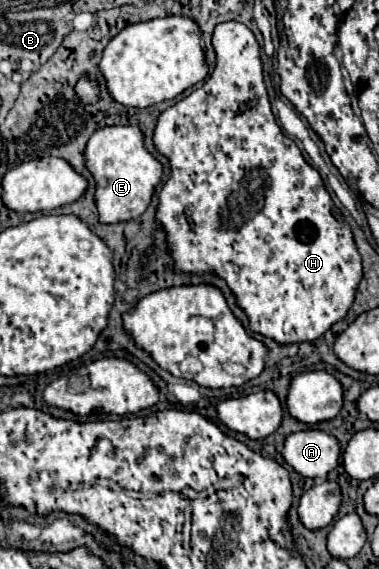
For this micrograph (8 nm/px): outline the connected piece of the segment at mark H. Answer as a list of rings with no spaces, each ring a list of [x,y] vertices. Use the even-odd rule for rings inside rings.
[[[238,21],[220,23],[214,29],[212,45],[216,49],[216,69],[212,71],[208,81],[200,89],[194,89],[188,97],[184,97],[178,103],[174,103],[174,105],[178,105],[176,109],[174,109],[174,105],[168,107],[158,117],[158,123],[156,123],[156,129],[154,129],[154,145],[156,145],[156,149],[162,155],[168,157],[170,167],[172,167],[172,175],[170,175],[170,179],[166,181],[166,185],[160,191],[160,205],[158,205],[156,219],[158,219],[160,225],[166,227],[168,245],[170,245],[172,257],[174,257],[174,267],[176,267],[176,255],[178,255],[178,271],[184,271],[184,273],[208,273],[210,271],[210,273],[216,273],[218,277],[226,279],[226,283],[234,291],[240,307],[250,317],[250,329],[252,331],[262,333],[266,337],[272,337],[278,343],[314,341],[324,331],[328,331],[336,321],[346,317],[346,313],[348,313],[348,309],[350,309],[350,305],[354,301],[356,287],[358,287],[358,283],[362,279],[360,253],[358,253],[358,249],[354,245],[354,237],[352,237],[350,225],[344,225],[344,219],[338,215],[338,211],[334,207],[334,201],[332,201],[330,193],[326,191],[320,173],[304,161],[302,151],[296,147],[296,143],[292,139],[288,139],[282,133],[282,129],[276,123],[276,117],[272,115],[268,93],[266,93],[266,85],[264,85],[264,75],[262,75],[260,45],[258,45],[254,33],[246,25],[242,25]]]

